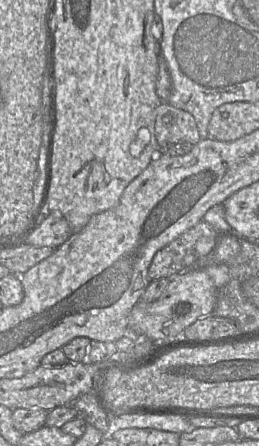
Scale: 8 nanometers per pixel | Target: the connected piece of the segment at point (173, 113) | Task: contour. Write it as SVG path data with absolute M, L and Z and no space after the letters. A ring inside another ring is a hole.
M161 103L155 109L155 136L159 146L186 141L193 145L200 140L194 117L187 111Z

